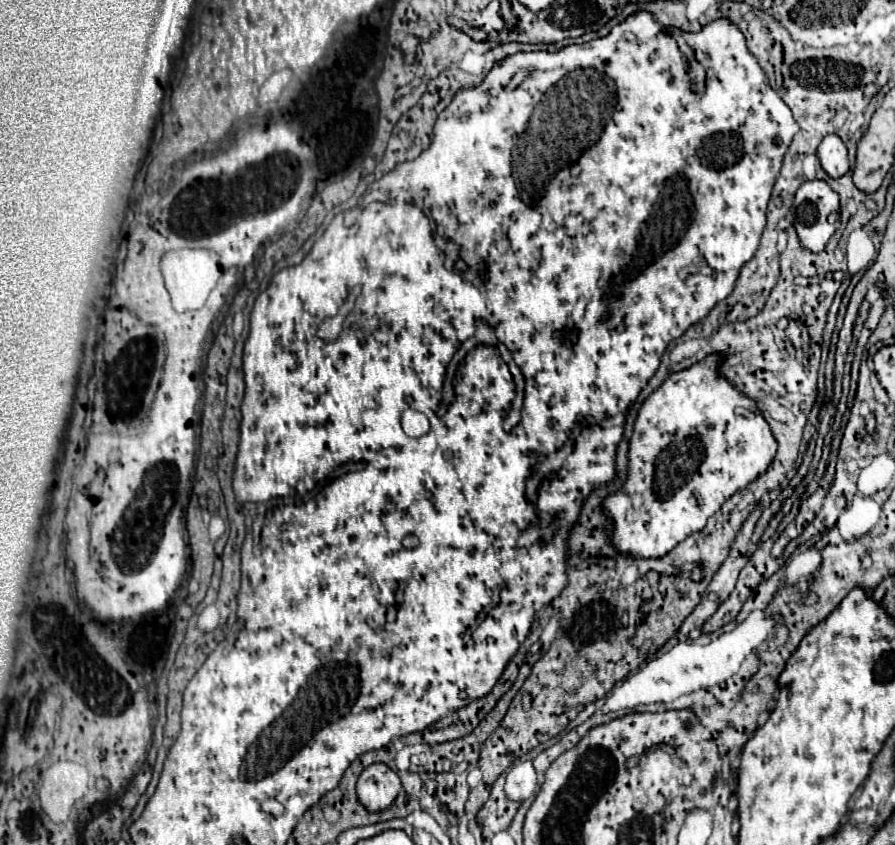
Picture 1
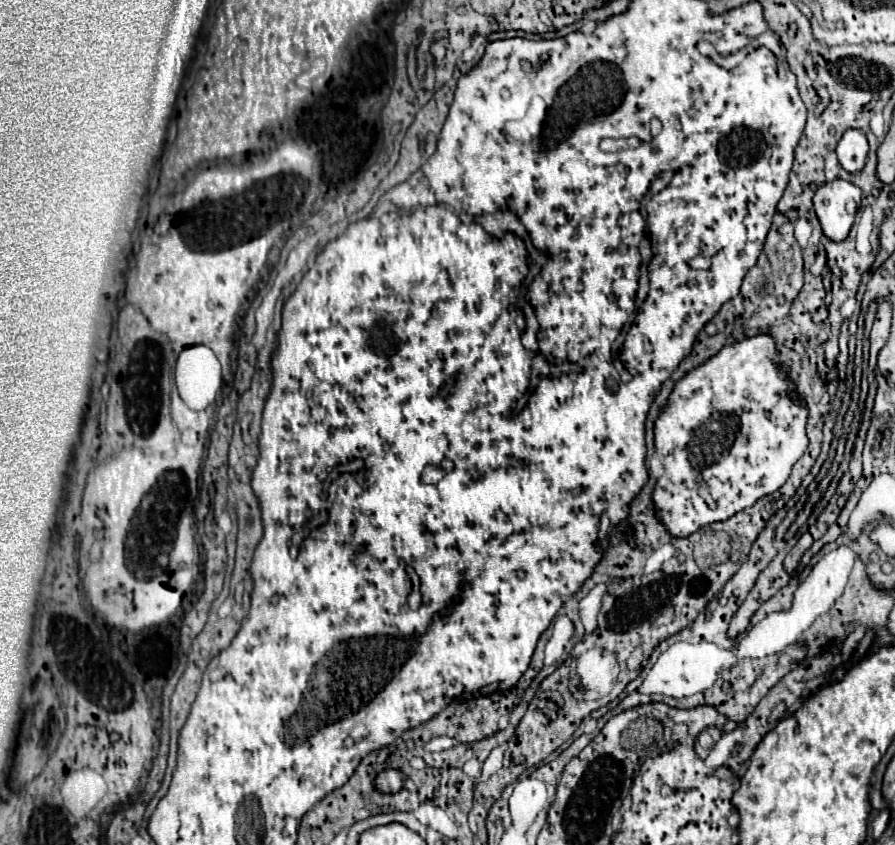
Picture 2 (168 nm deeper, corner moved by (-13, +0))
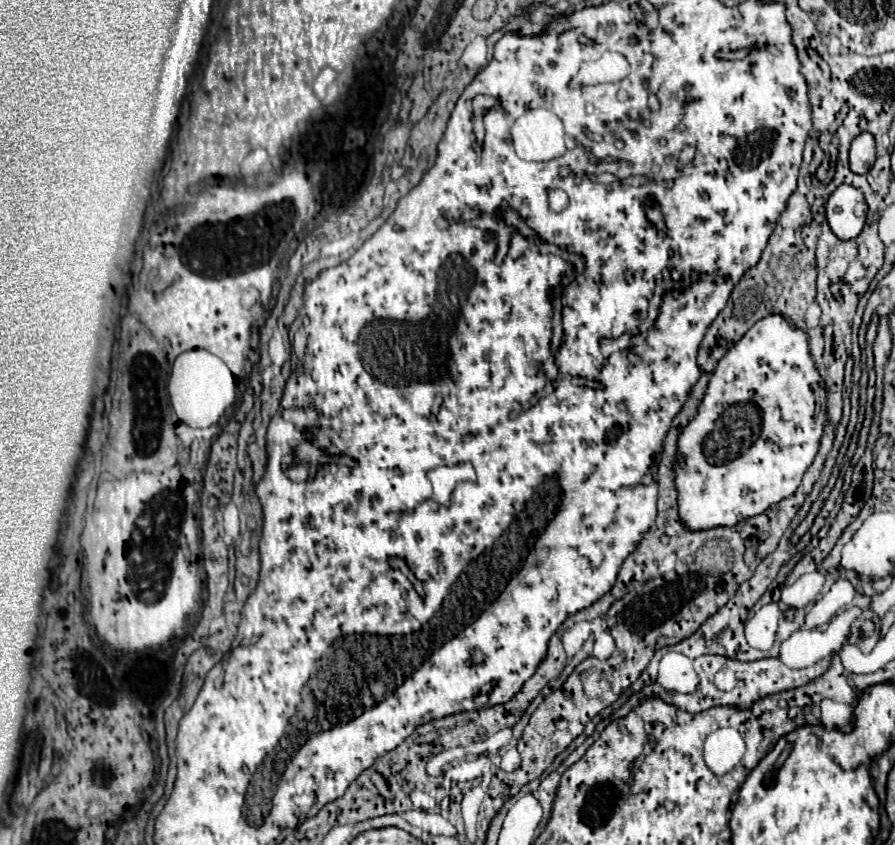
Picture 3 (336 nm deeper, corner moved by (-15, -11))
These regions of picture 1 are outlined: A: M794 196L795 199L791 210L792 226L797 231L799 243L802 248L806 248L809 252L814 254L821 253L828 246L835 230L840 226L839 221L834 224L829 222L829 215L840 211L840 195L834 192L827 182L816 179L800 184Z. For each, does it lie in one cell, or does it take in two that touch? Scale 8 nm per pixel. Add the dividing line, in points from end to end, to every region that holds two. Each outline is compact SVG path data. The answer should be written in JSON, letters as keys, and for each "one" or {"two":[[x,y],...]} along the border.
{"A":"one"}

